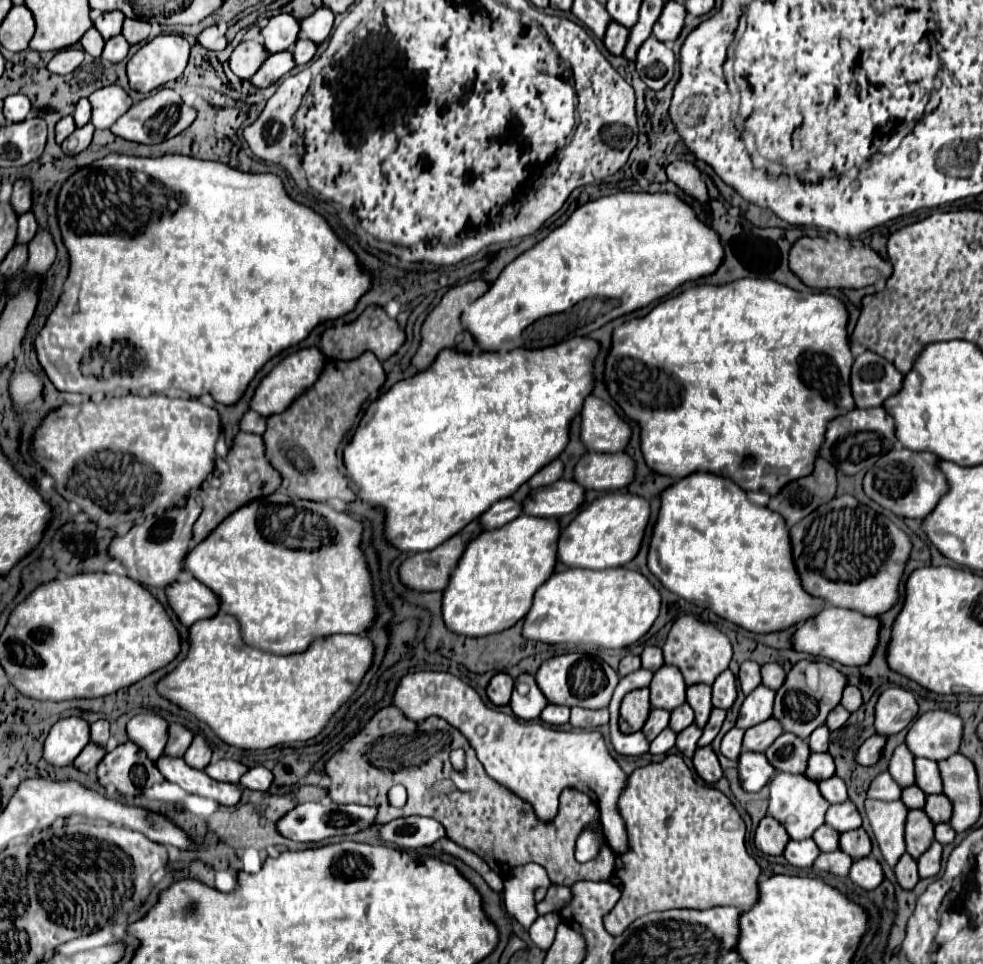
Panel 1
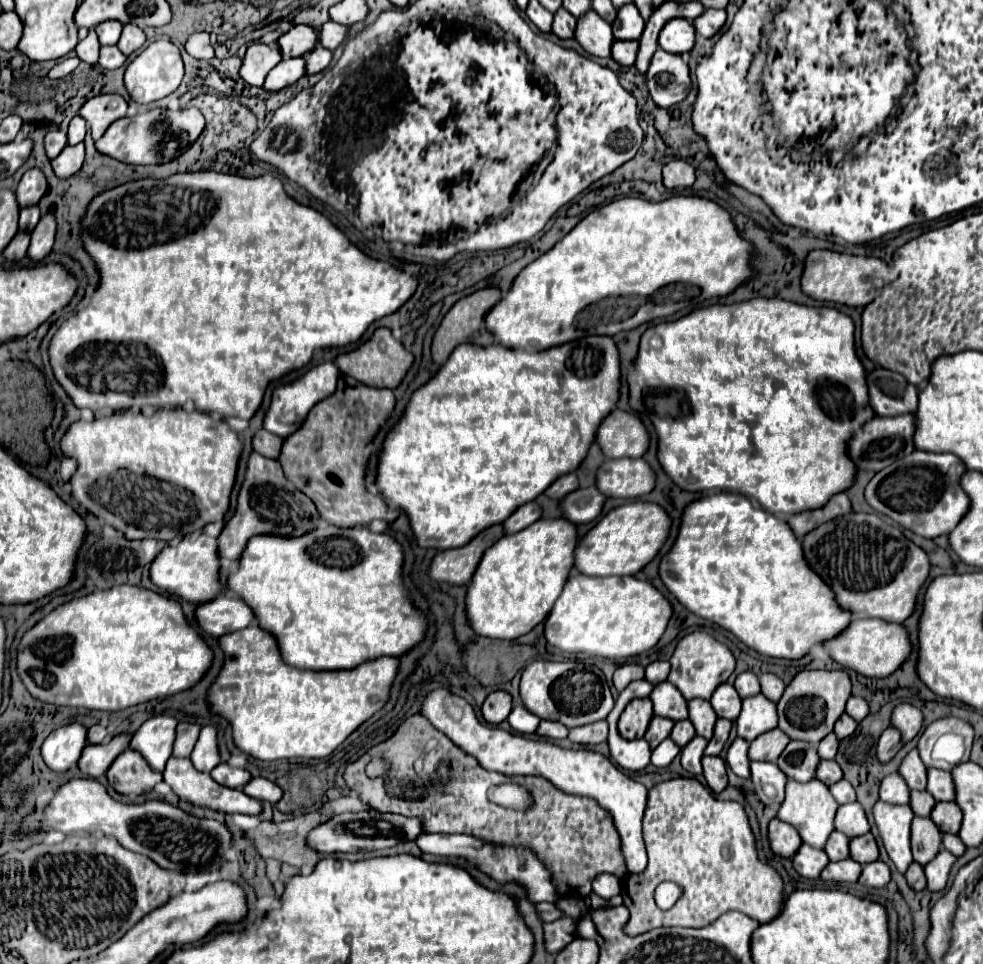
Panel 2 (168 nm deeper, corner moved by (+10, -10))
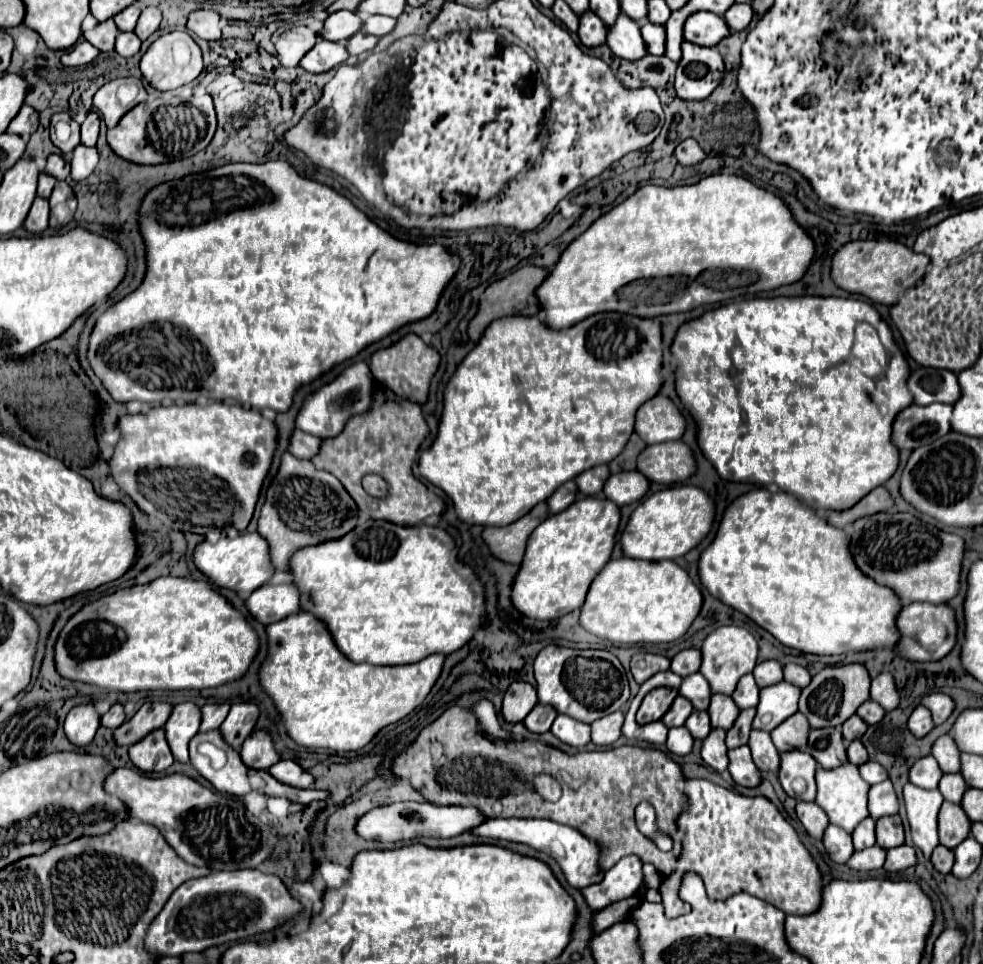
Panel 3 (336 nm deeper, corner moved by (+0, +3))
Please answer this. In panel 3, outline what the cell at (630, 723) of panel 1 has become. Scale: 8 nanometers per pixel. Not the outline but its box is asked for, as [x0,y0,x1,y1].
[637,687,679,725]

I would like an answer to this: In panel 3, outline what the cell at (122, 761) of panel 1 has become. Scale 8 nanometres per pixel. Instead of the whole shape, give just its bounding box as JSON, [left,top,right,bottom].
[129,729,175,773]

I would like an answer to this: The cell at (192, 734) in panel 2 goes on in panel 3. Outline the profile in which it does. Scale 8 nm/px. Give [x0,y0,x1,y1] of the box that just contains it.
[201,703,229,731]

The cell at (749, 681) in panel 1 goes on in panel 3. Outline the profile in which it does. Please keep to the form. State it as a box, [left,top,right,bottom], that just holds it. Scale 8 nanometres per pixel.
[753,661,783,689]

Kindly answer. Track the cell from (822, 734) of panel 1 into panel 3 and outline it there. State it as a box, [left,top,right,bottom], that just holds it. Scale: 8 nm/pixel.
[843,715,867,743]

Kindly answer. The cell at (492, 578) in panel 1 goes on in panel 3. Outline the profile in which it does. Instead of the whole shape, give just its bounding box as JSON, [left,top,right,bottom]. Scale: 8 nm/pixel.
[511,497,621,619]

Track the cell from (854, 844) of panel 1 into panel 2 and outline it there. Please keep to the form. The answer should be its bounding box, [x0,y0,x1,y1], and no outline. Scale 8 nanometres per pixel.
[849,834,879,864]

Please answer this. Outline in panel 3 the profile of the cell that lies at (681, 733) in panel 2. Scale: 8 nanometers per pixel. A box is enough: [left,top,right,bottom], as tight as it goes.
[685,711,713,739]

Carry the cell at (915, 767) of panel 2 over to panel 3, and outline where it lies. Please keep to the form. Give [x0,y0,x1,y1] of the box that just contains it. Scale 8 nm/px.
[931,735,961,771]

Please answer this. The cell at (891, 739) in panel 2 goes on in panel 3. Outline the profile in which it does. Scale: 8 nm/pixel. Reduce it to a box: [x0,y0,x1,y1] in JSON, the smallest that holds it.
[907,705,935,737]

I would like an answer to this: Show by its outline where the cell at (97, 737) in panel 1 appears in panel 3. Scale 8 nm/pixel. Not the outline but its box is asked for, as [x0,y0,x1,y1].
[101,703,125,729]

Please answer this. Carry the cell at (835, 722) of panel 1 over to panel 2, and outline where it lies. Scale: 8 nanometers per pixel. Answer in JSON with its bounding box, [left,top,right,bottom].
[833,714,857,740]

